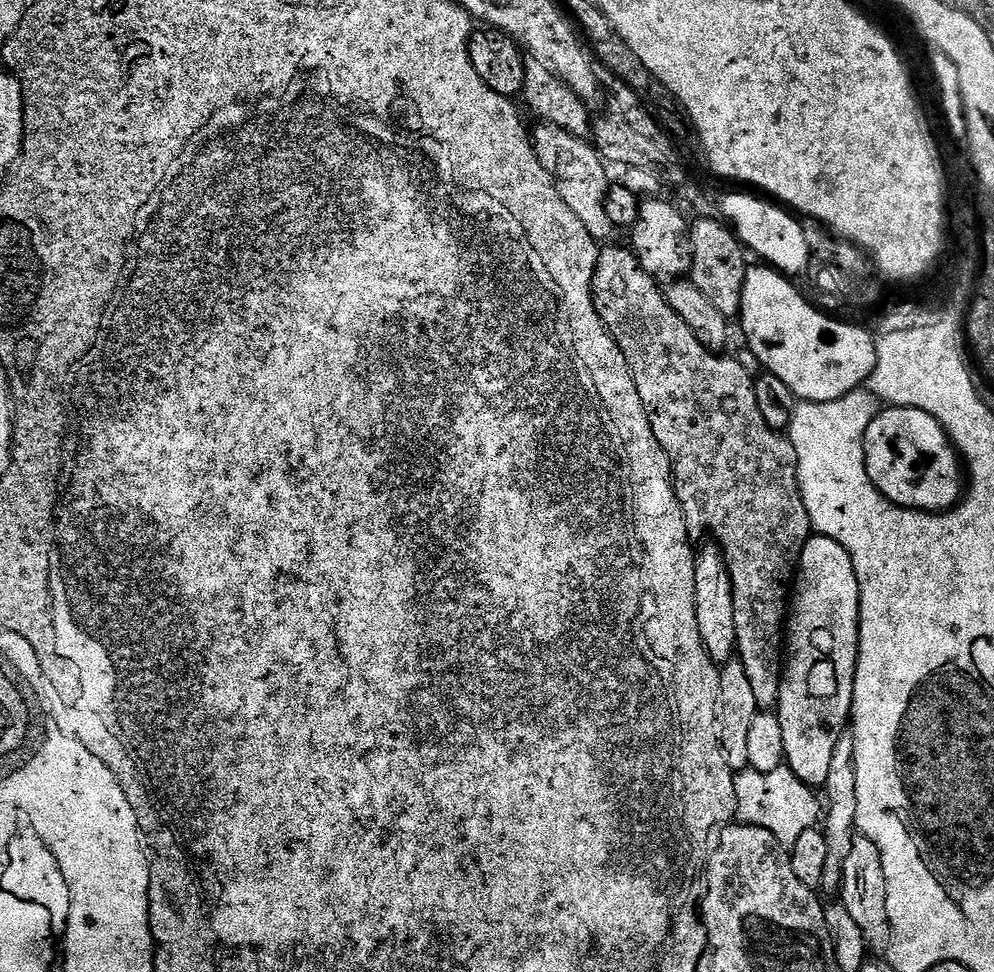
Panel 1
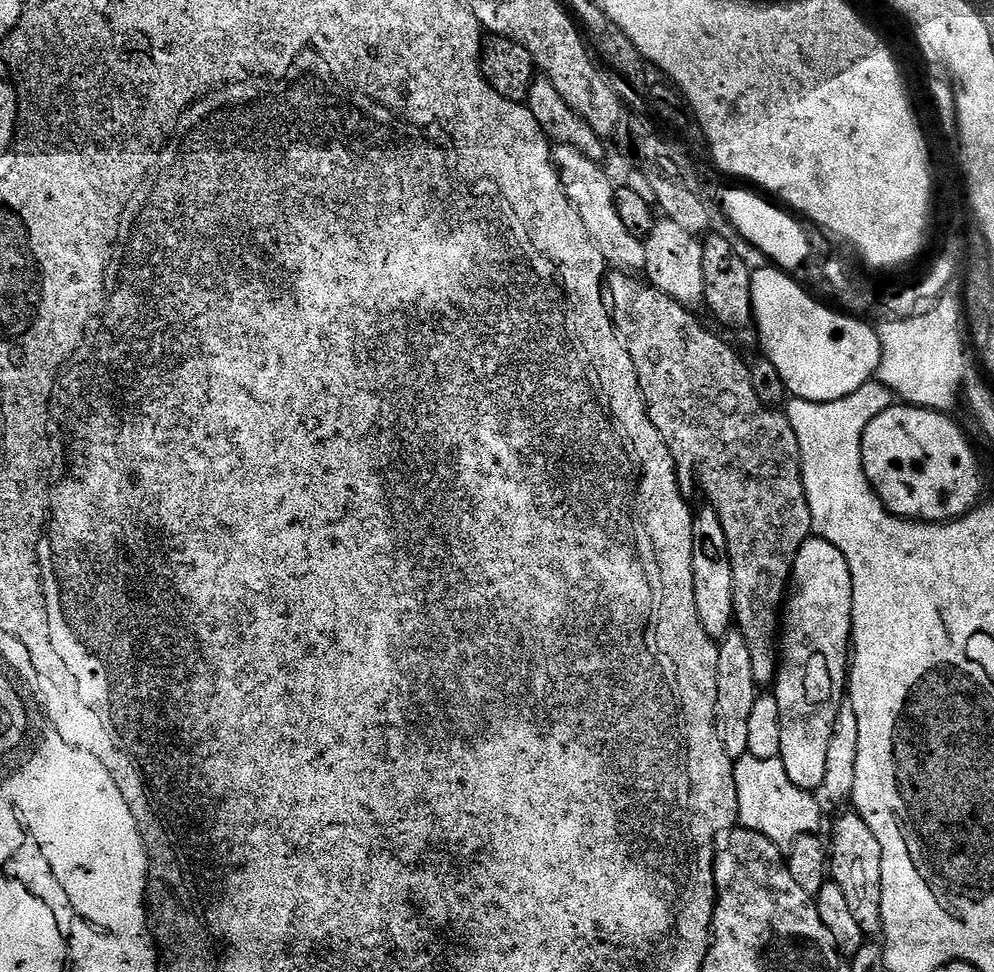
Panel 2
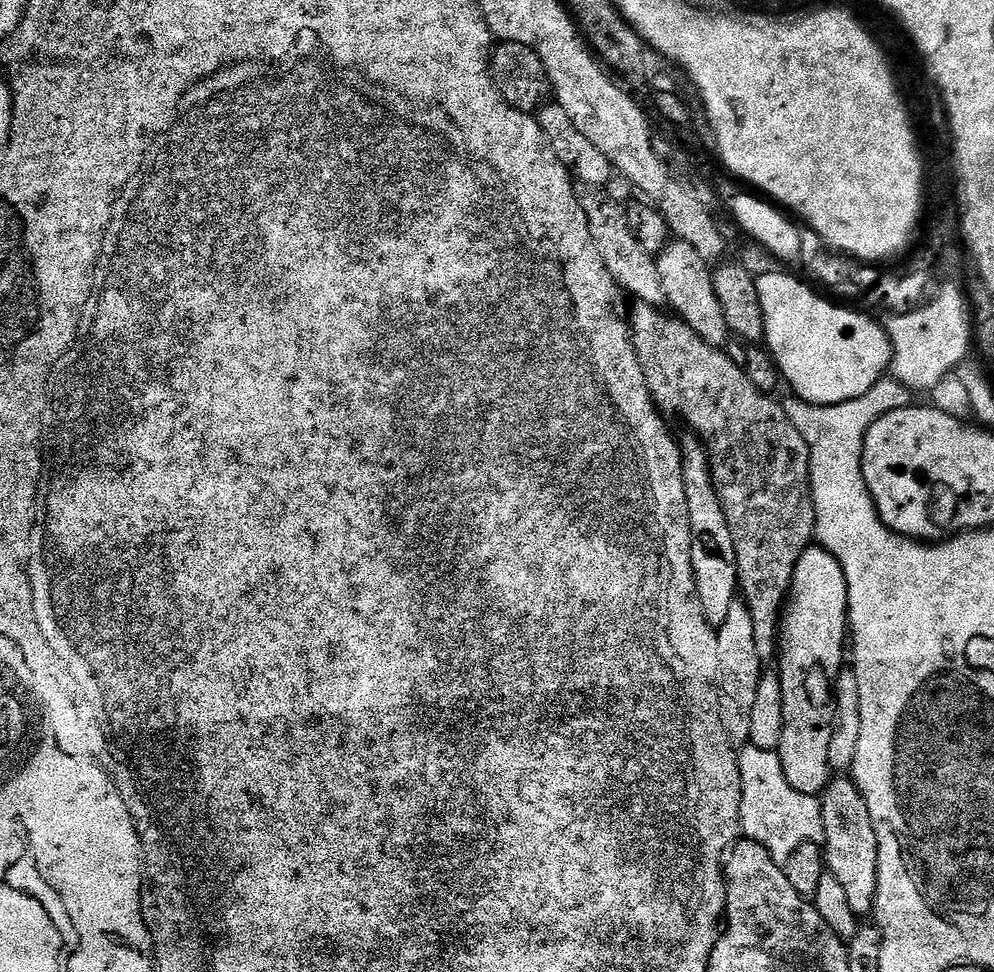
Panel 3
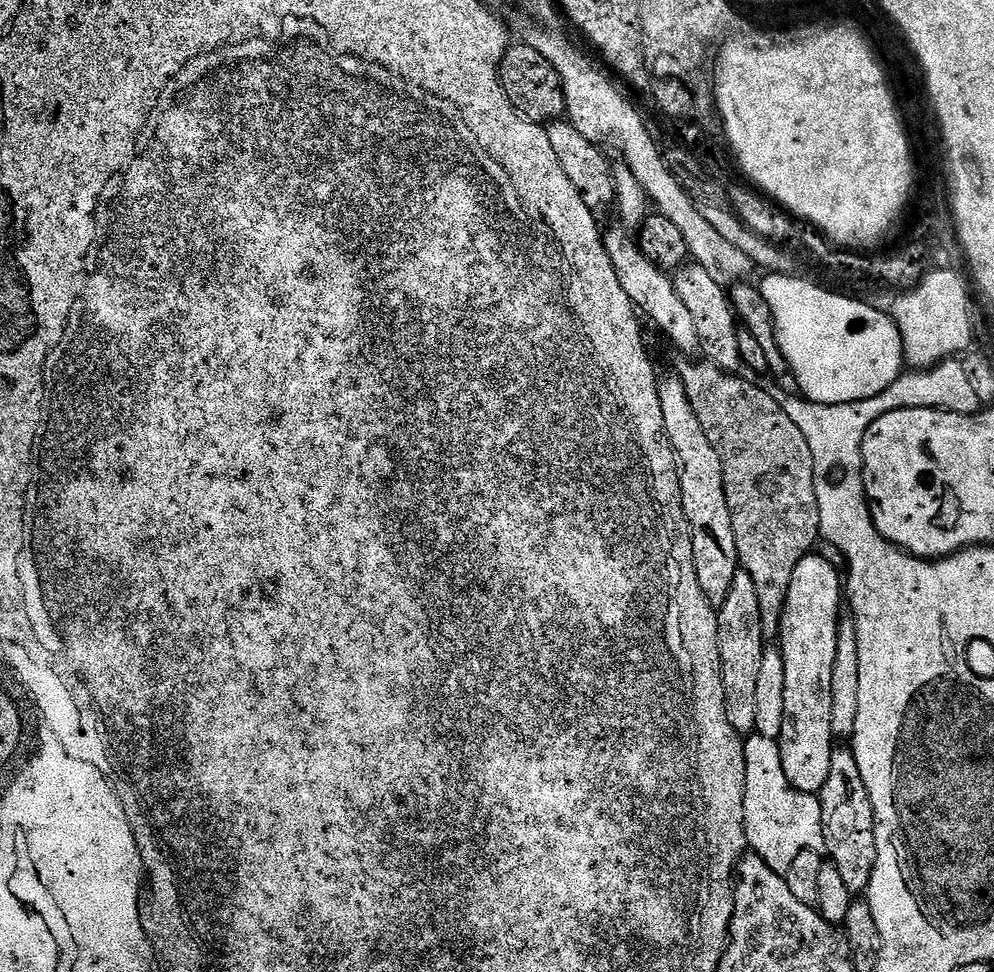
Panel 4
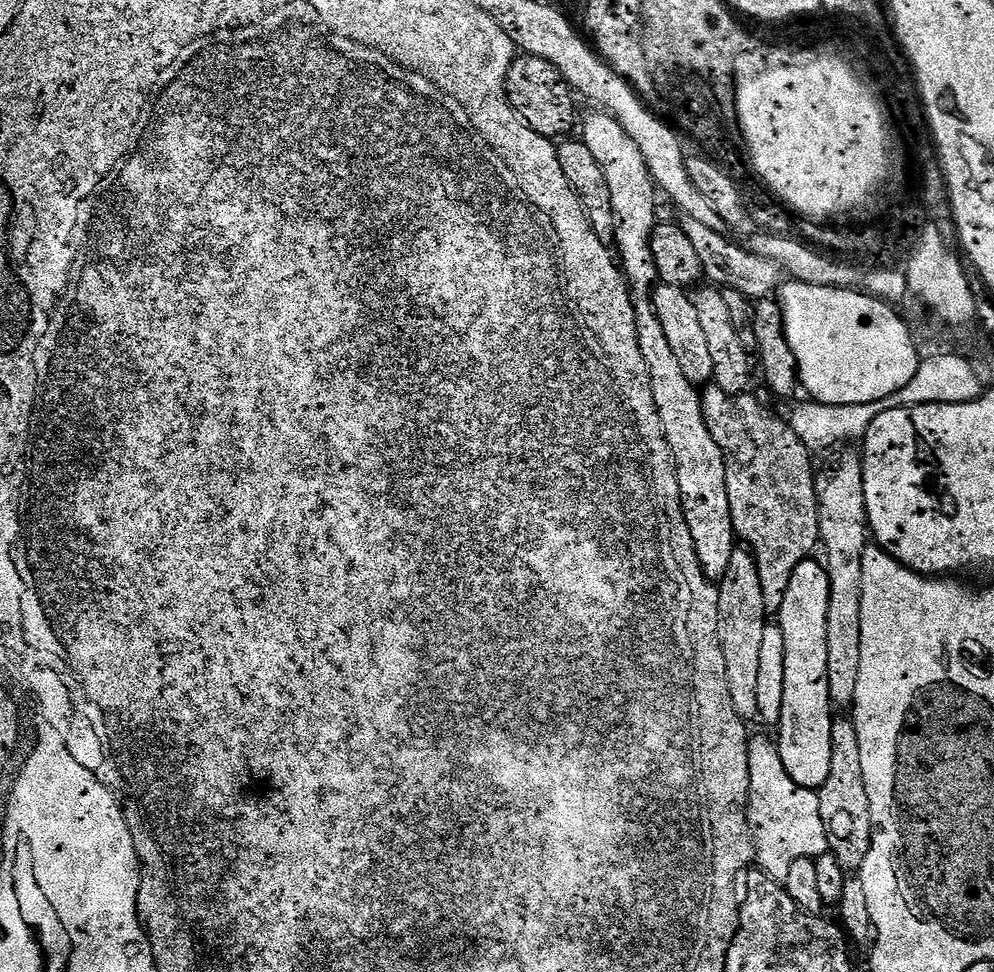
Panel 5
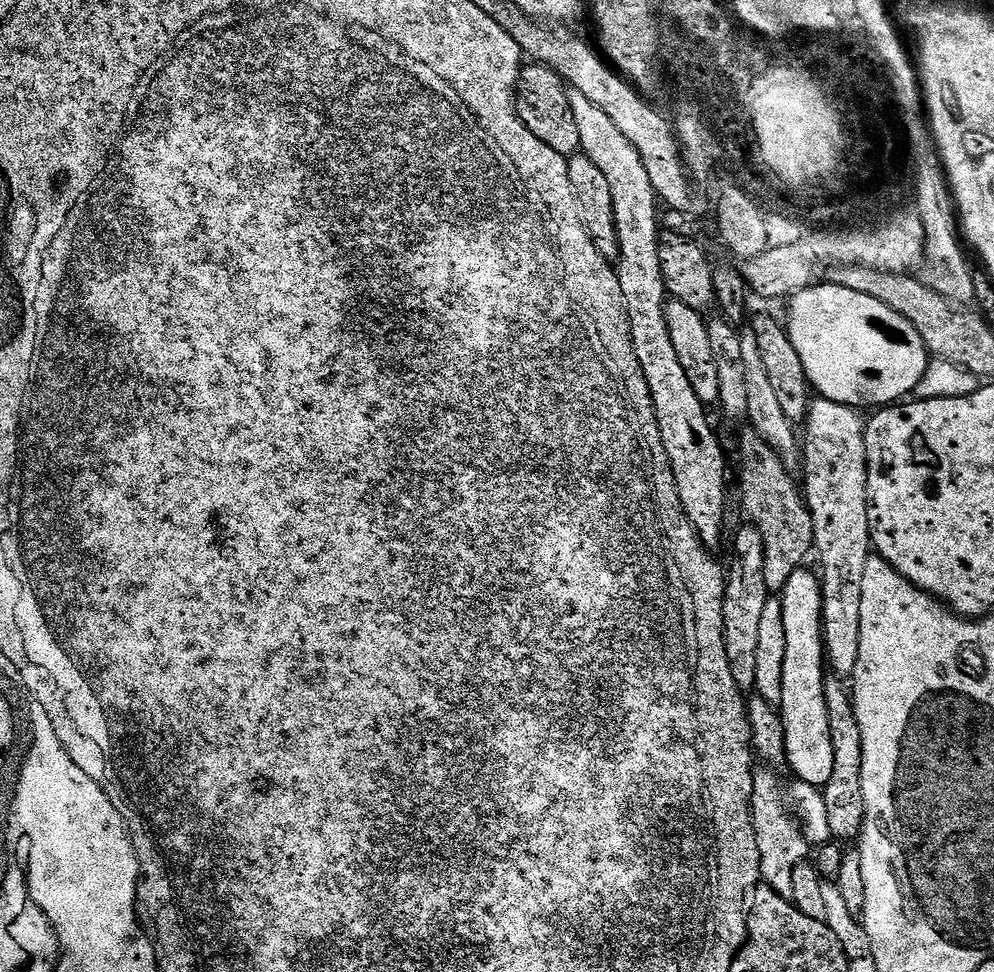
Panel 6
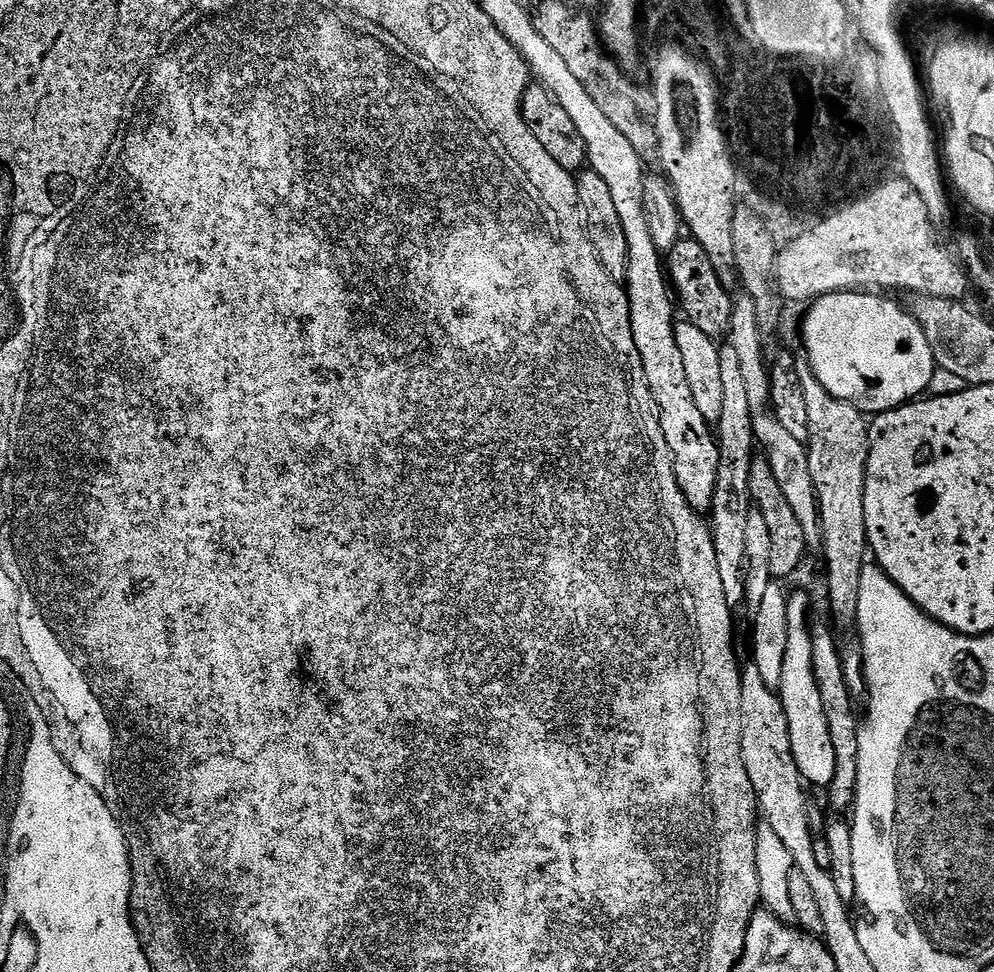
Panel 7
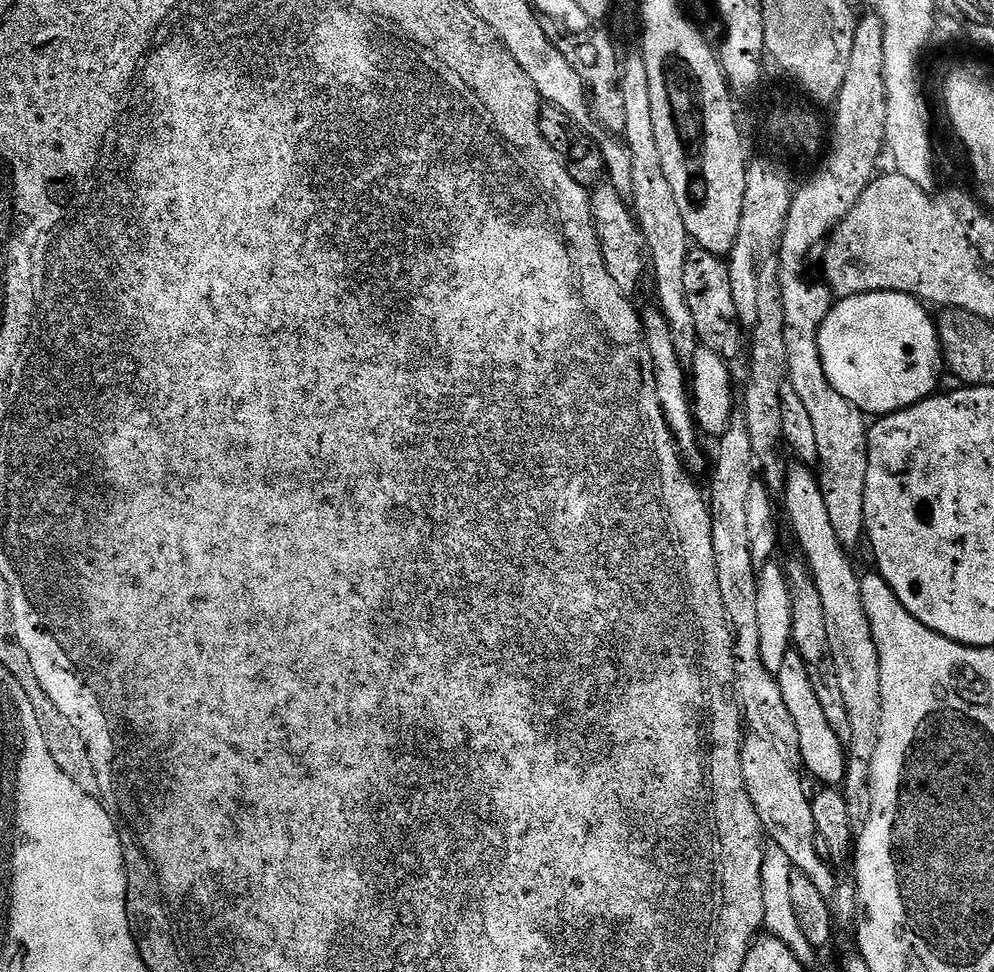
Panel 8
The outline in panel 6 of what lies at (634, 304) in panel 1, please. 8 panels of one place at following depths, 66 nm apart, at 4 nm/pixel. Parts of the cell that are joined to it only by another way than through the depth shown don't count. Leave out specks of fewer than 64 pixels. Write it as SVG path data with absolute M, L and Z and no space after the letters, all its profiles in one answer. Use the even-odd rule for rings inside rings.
M752 430L746 431L740 440L740 508L749 525L762 534L762 546L766 550L766 586L769 593L779 594L784 591L786 582L790 582L790 574L794 574L799 568L805 567L804 559L813 551L814 530L811 526L810 510L804 502L801 489L791 480L789 469L778 458L778 454L761 436L757 436Z

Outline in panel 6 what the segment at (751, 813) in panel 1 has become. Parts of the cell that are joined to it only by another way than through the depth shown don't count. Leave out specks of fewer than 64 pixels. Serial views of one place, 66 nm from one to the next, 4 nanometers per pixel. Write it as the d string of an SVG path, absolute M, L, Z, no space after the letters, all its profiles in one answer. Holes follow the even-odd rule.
M768 766L757 767L754 771L752 825L758 838L760 875L763 883L780 896L788 898L792 894L794 868L805 863L808 840L816 844L815 846L823 846L833 839L833 835L830 822L826 819L823 791L799 782L792 782L787 788L775 775L779 776ZM792 812L800 819L800 824L792 817Z

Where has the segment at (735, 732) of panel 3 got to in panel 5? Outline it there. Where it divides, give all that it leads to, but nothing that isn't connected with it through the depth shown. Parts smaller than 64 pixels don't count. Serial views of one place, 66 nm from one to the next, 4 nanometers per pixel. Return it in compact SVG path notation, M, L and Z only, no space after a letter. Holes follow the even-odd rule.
M737 546L730 557L730 567L718 581L720 597L718 598L718 638L722 642L722 654L726 657L726 682L730 682L730 698L734 702L734 710L745 722L755 721L758 717L758 661L762 647L762 630L769 623L770 613L766 606L766 598L762 598L762 582L758 578L758 566L747 547Z

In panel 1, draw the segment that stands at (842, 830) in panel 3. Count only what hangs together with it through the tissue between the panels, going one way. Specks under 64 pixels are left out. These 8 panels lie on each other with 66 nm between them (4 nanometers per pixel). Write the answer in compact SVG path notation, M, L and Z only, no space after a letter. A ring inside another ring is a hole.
M857 835L846 854L838 896L856 925L861 928L869 949L873 953L887 953L892 927L886 914L886 870L882 870L882 854L878 854L878 846L874 846L874 842L870 842L865 836Z

